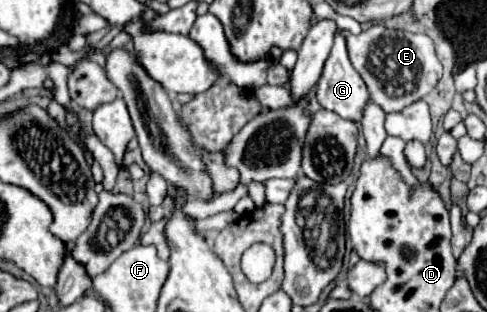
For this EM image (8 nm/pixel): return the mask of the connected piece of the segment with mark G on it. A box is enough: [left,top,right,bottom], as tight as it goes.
[317,33,369,121]

